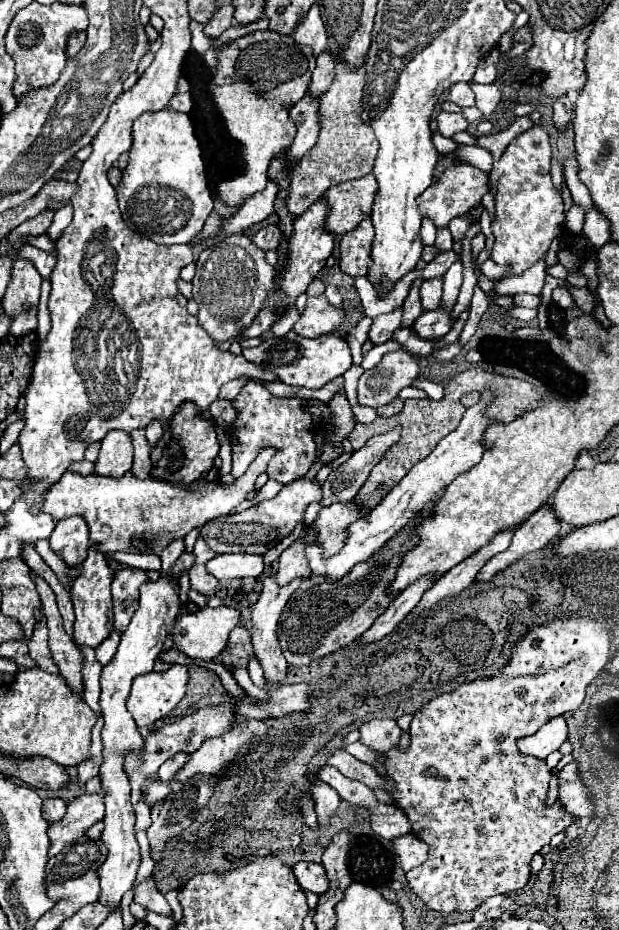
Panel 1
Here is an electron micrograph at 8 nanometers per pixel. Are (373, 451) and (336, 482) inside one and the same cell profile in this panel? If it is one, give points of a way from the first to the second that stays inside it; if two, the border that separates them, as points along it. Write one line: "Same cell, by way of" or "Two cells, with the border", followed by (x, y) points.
Same cell, by way of (353, 464)

